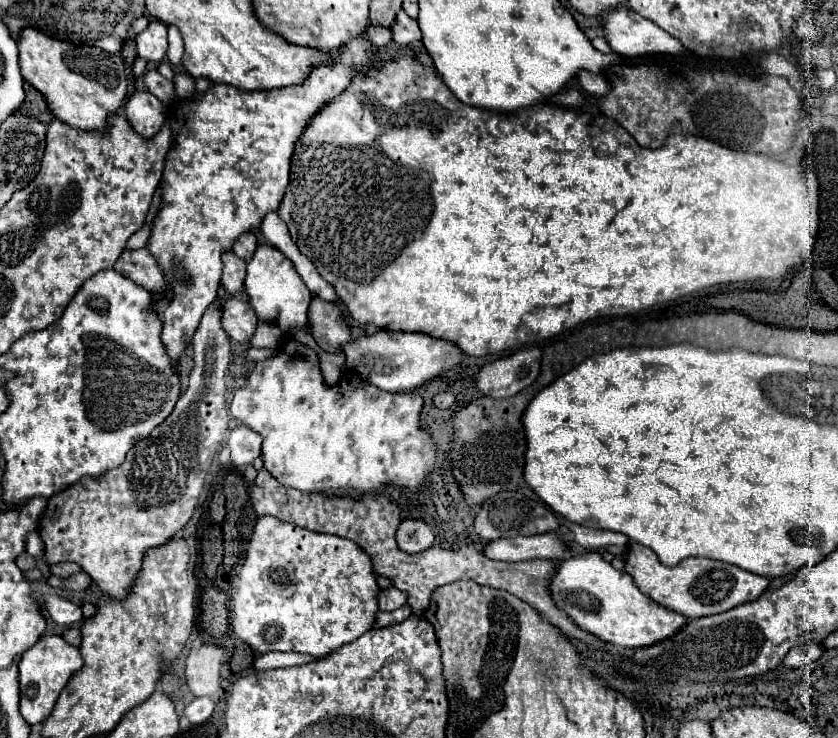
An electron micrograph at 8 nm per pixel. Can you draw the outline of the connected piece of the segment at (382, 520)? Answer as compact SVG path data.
M263 468L259 470L259 476L253 482L251 488L251 502L257 512L257 516L271 514L283 522L293 522L301 528L313 530L313 532L325 532L325 534L335 534L349 538L357 542L373 560L375 574L387 576L393 580L393 586L409 594L409 606L413 608L413 614L423 616L423 612L429 606L431 592L441 586L449 584L461 578L475 580L477 584L493 586L511 592L513 596L521 598L523 602L531 604L545 620L561 628L565 634L575 636L595 648L603 648L603 642L587 632L581 632L581 628L573 626L569 618L561 614L553 606L553 600L549 598L549 576L555 568L553 562L549 560L529 560L529 562L497 562L487 558L483 552L475 552L473 546L461 546L459 550L443 550L437 546L431 546L429 550L421 554L405 554L399 550L395 542L395 530L399 526L399 508L385 496L379 494L369 494L361 498L351 498L351 496L325 496L325 494L301 494L299 490L289 490L287 486L277 484L277 480Z

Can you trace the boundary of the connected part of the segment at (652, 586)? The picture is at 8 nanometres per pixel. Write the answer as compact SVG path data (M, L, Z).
M637 542L629 544L625 556L625 570L633 576L635 586L663 608L679 612L687 618L701 618L727 612L739 604L757 600L769 586L769 578L757 576L727 562L707 558L685 558L681 564L667 568L659 562L657 554Z

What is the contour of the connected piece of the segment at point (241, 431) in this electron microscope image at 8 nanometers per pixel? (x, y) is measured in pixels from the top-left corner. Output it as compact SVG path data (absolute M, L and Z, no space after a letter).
M237 426L231 430L227 444L231 448L231 460L237 468L249 466L261 454L261 436L247 426Z

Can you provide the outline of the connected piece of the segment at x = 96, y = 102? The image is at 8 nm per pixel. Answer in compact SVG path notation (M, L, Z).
M23 28L17 40L21 74L37 88L53 112L69 126L83 130L103 130L107 116L115 112L127 98L127 68L119 54L103 52L97 46L71 44L45 36L35 28Z

